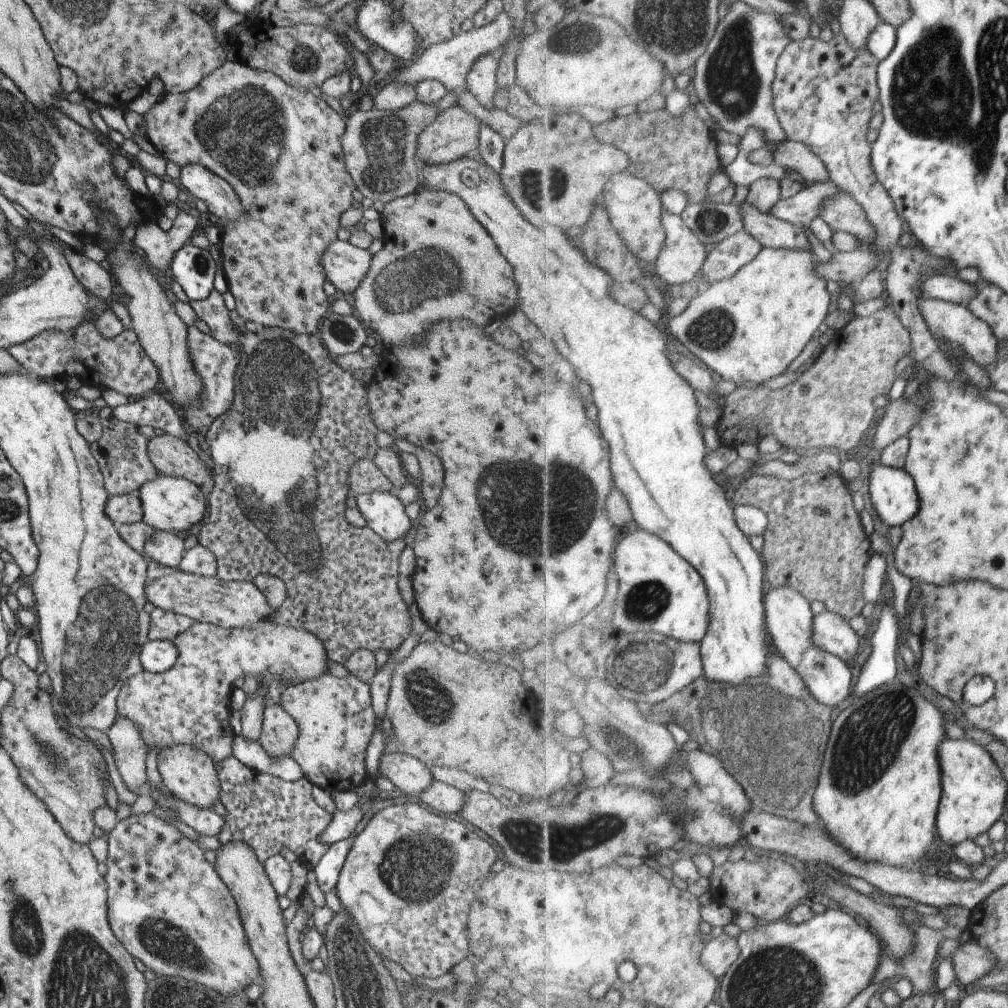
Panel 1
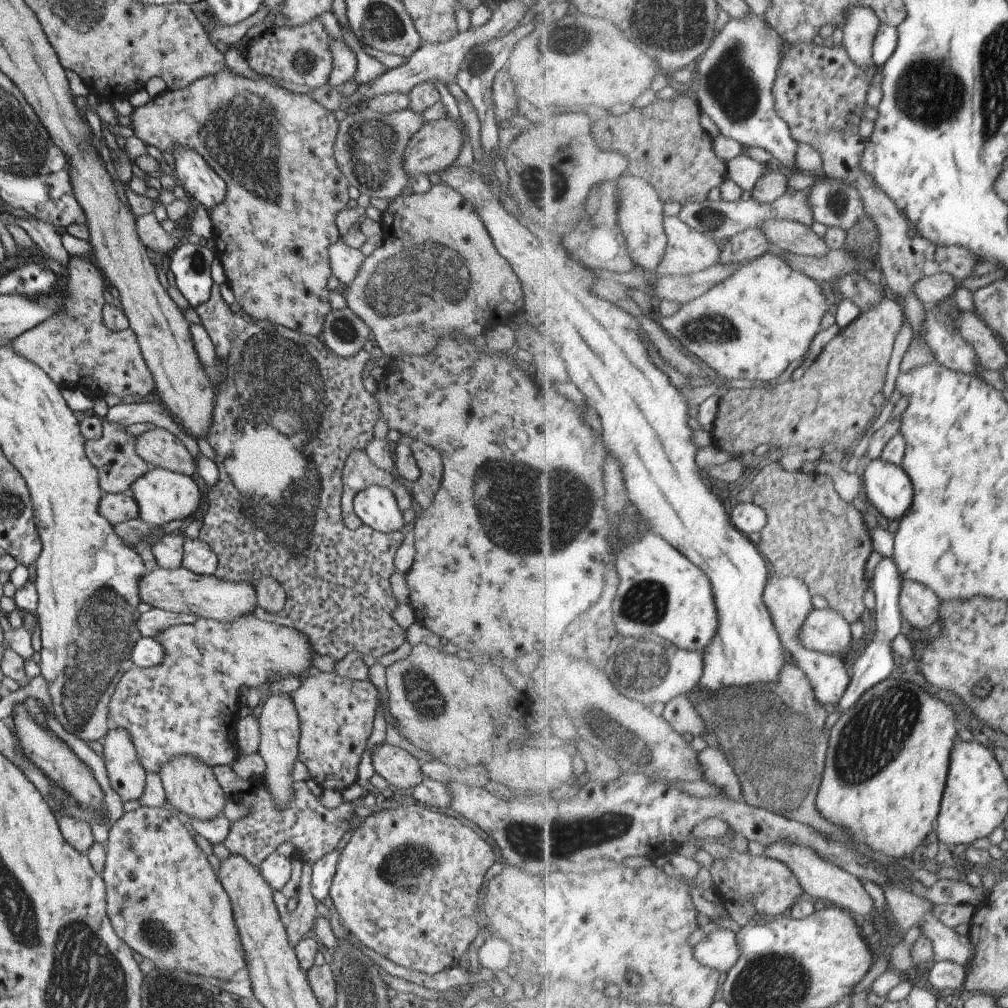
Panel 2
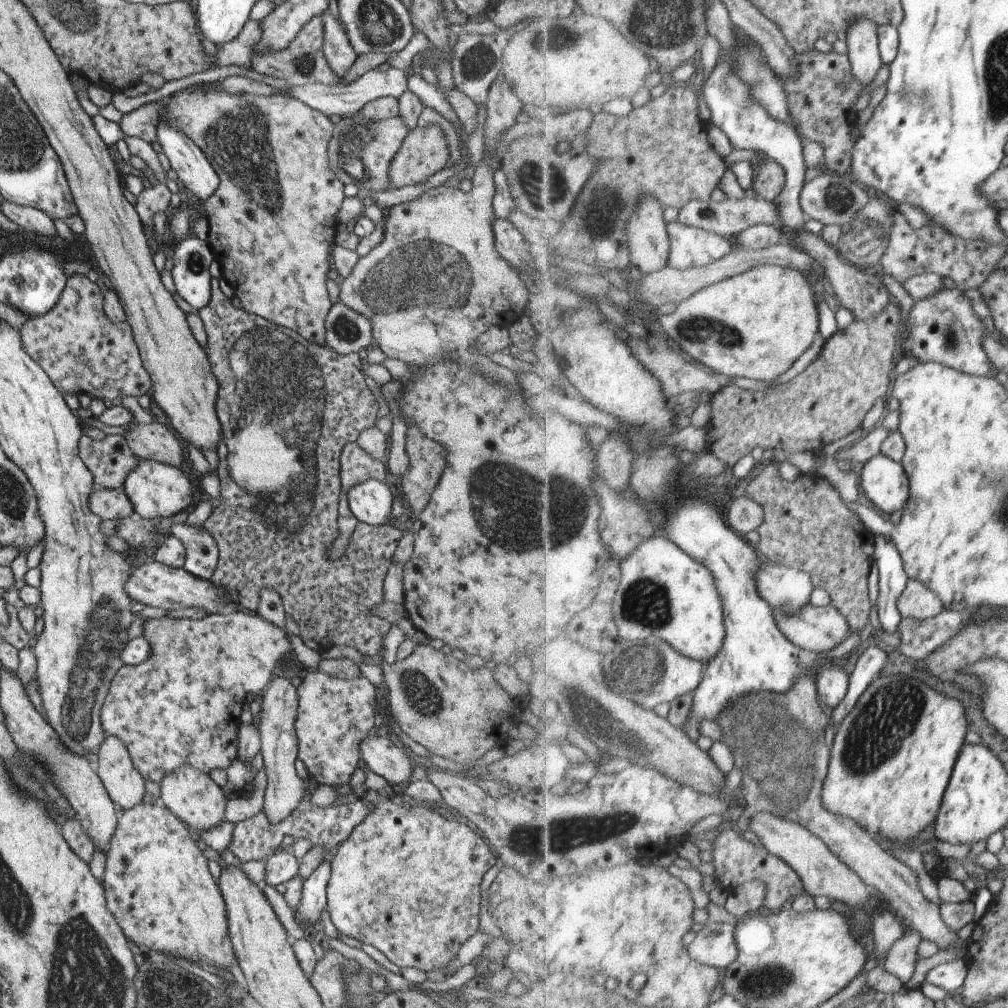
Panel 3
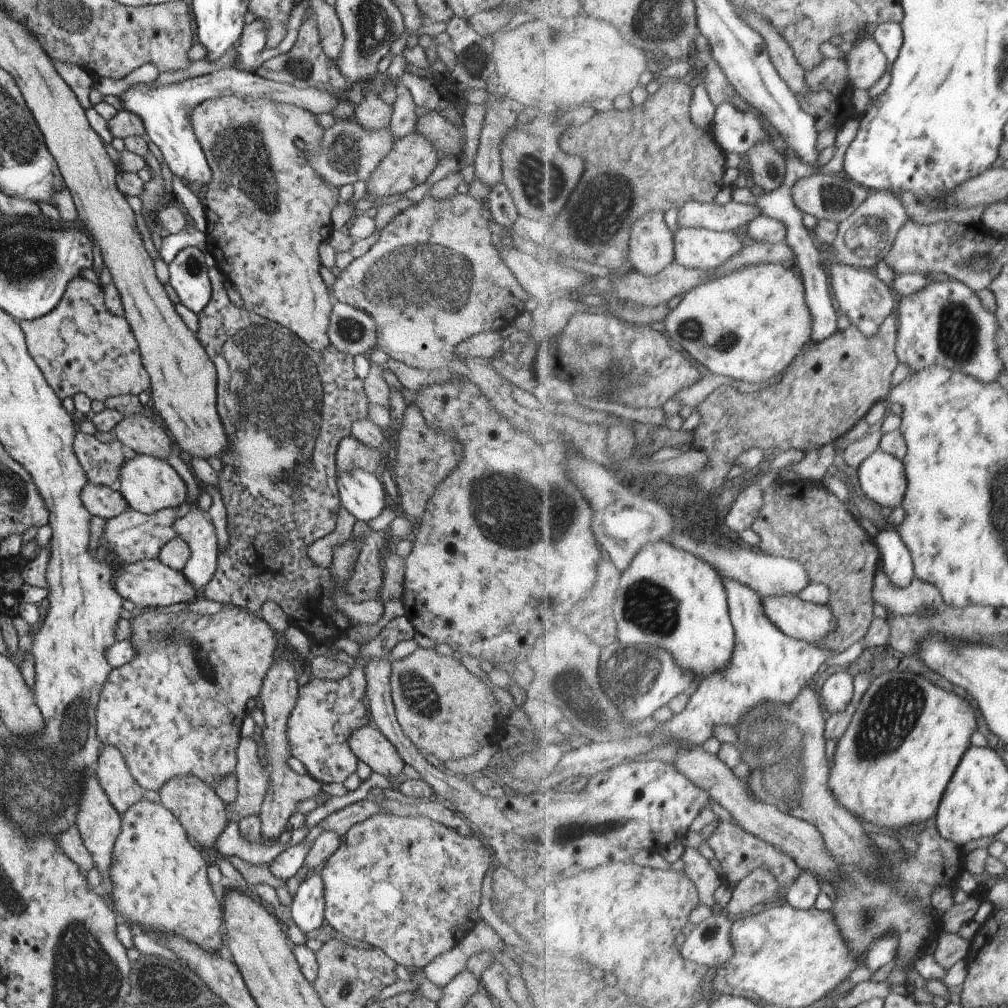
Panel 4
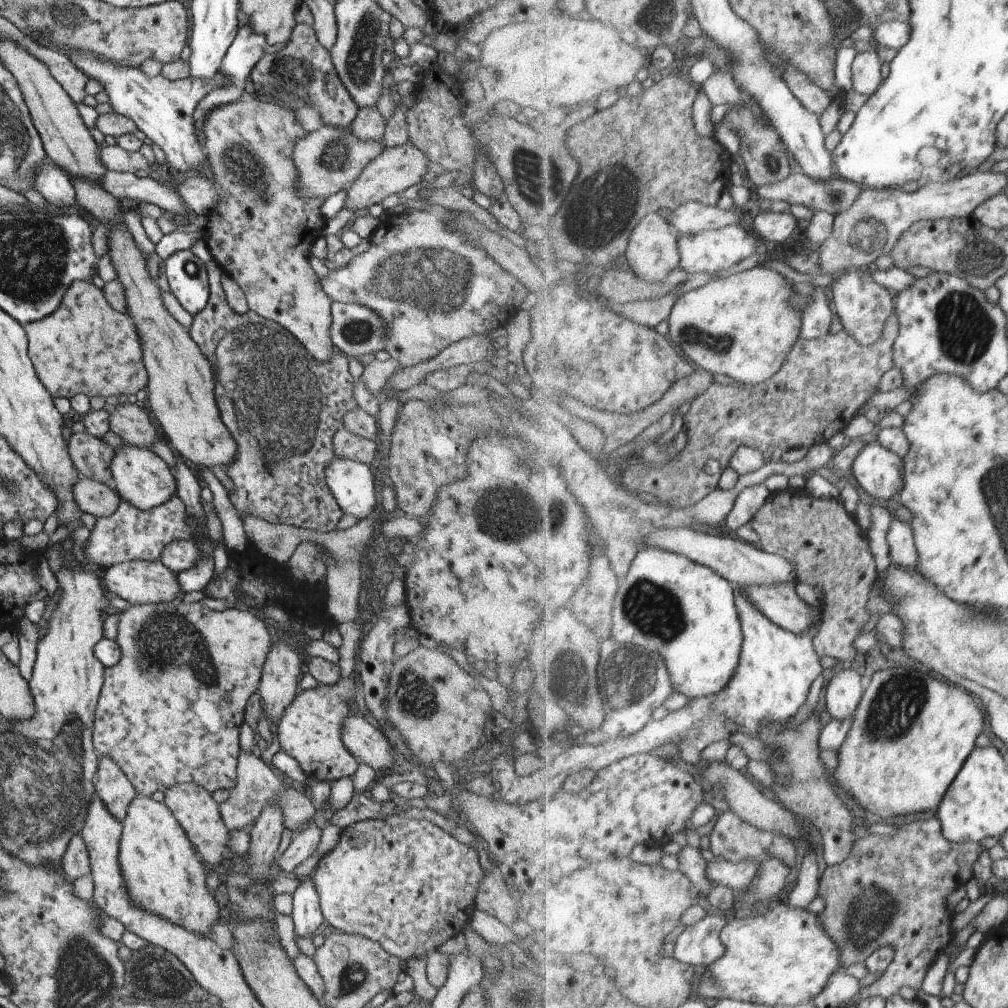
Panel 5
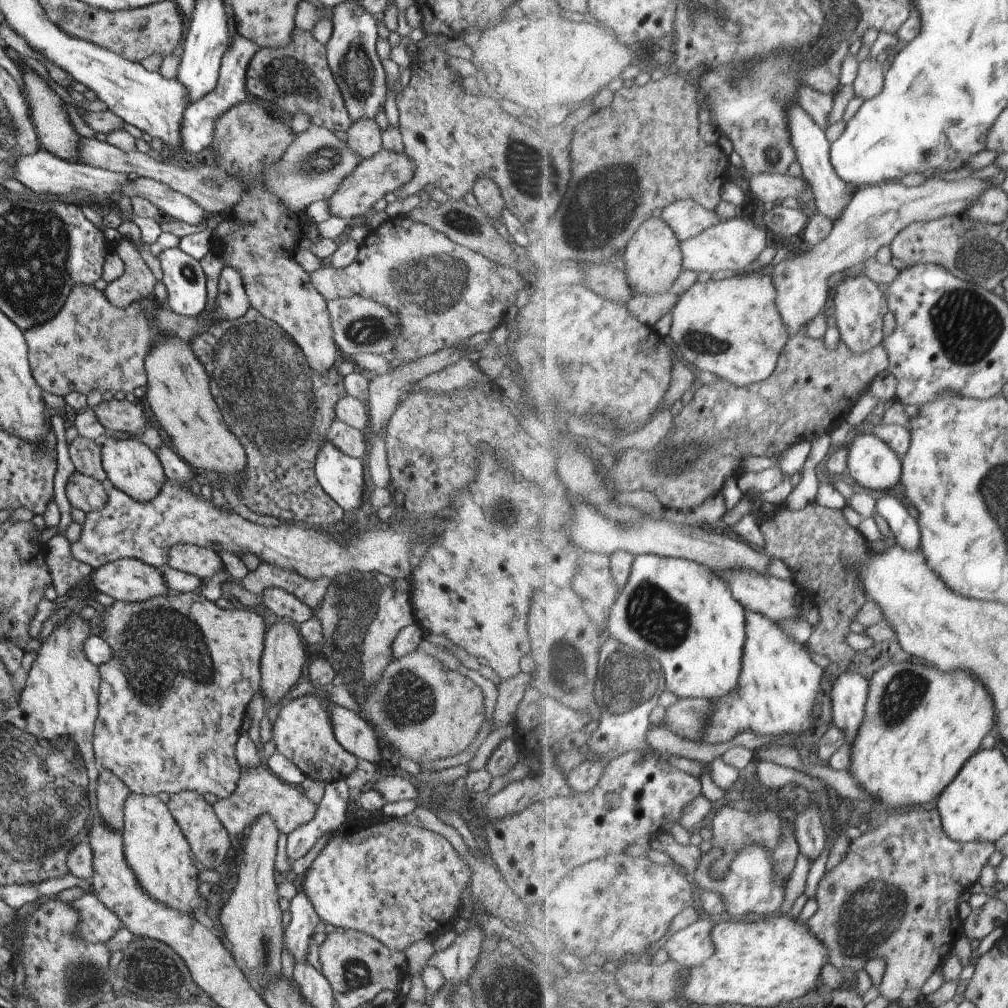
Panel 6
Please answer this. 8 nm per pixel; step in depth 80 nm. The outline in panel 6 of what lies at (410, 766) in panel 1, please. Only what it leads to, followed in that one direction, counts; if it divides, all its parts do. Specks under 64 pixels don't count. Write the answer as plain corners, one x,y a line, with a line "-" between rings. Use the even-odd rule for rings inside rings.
330,704
330,723
336,741
346,750
364,761
377,765
380,761
379,747
382,746
374,728
366,720
361,719
342,707

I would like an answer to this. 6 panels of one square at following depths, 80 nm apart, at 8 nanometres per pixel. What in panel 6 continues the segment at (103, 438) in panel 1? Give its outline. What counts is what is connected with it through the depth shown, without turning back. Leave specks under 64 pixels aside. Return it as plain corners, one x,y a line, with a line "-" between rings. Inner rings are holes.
79,436
74,437
68,446
68,454
77,472
93,477
99,482
103,482
106,479
106,474
100,461
98,442

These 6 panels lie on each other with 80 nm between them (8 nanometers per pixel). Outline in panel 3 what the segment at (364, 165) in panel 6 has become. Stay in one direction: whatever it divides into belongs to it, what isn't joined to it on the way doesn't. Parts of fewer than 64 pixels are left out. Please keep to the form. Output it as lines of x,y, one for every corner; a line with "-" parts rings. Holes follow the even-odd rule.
439,125
415,126
401,141
399,150
391,161
390,169
388,170
391,189
393,190
403,185
424,183
429,176
435,174
437,170
444,168
447,158
449,158
449,150
447,149
447,142
443,137
443,132
439,128

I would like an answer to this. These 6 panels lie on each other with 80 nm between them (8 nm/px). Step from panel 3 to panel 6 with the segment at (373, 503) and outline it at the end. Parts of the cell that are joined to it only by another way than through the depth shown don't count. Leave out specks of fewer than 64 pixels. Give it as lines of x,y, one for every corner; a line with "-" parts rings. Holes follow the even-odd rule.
325,440
316,454
314,475
325,494
343,511
355,510
363,496
363,464

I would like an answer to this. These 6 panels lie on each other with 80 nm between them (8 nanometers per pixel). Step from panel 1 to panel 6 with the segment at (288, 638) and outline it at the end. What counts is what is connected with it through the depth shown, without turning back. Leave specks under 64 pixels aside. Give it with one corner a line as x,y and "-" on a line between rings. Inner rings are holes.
196,591
191,593
170,592
165,596
153,597
136,603
115,601
113,605
106,608
104,616
100,614
100,618
103,617
103,619
99,623
95,621
96,614
92,620
92,624
103,631
101,638
112,650
110,659
98,666
100,676
98,711
92,730
92,749
98,766
108,768
131,793
136,795
157,795
159,792
172,795
176,792
190,790
198,792
199,795
214,794
218,800
228,797
236,787
240,775
240,766
234,755
234,746
241,731
241,720
251,696
260,690
260,656
267,629
261,619
262,612
251,612
237,604
232,610
219,609

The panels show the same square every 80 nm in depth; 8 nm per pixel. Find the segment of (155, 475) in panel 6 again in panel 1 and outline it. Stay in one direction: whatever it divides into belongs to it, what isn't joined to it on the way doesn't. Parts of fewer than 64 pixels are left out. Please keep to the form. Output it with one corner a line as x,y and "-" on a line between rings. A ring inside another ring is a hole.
158,475
137,490
138,499
142,508
143,524
157,529
158,531
189,532
197,524
206,510
206,500
203,497
203,488
199,488
188,480

